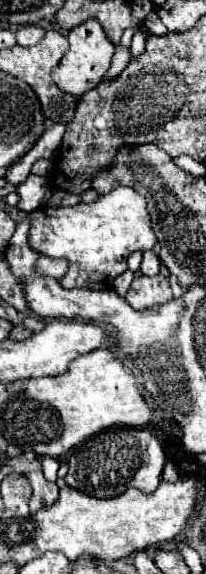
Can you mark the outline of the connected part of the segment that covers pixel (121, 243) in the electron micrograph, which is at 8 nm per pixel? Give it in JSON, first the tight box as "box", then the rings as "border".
{"box":[28,187,156,289],"border":[[[118,187],[108,195],[100,195],[94,203],[80,203],[74,207],[42,207],[28,213],[28,221],[30,247],[52,259],[68,261],[68,273],[60,279],[64,289],[112,289],[114,279],[128,269],[128,255],[132,251],[148,251],[156,245],[146,211],[146,199],[130,187]]]}

